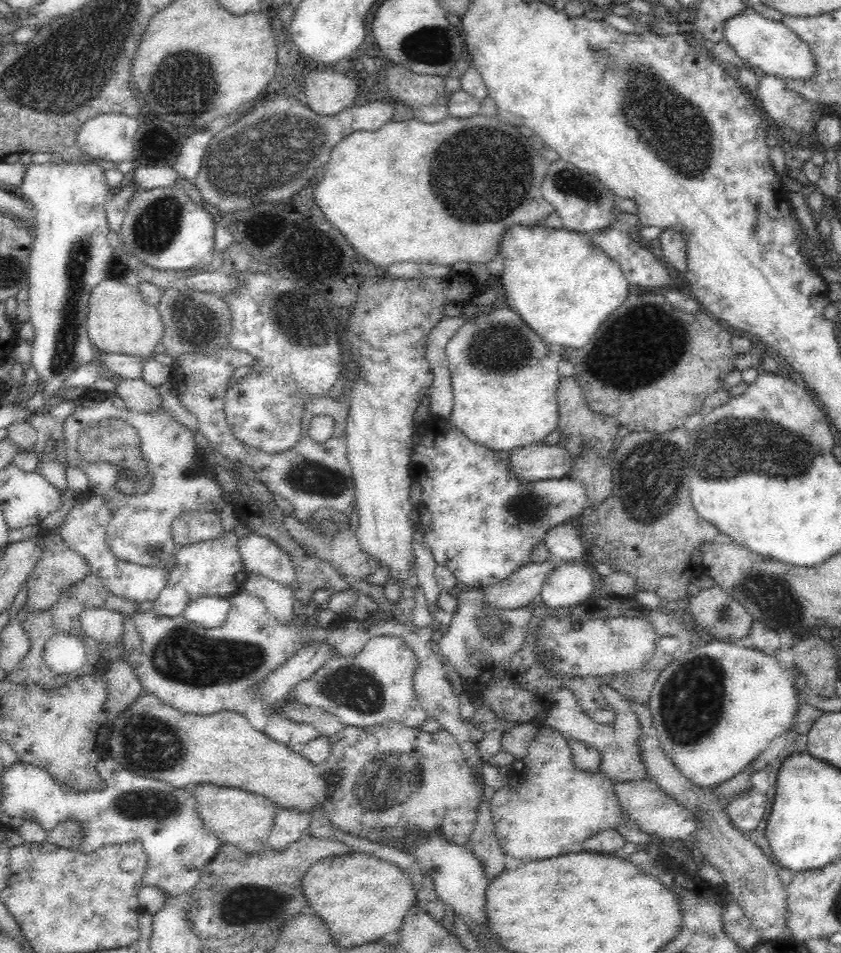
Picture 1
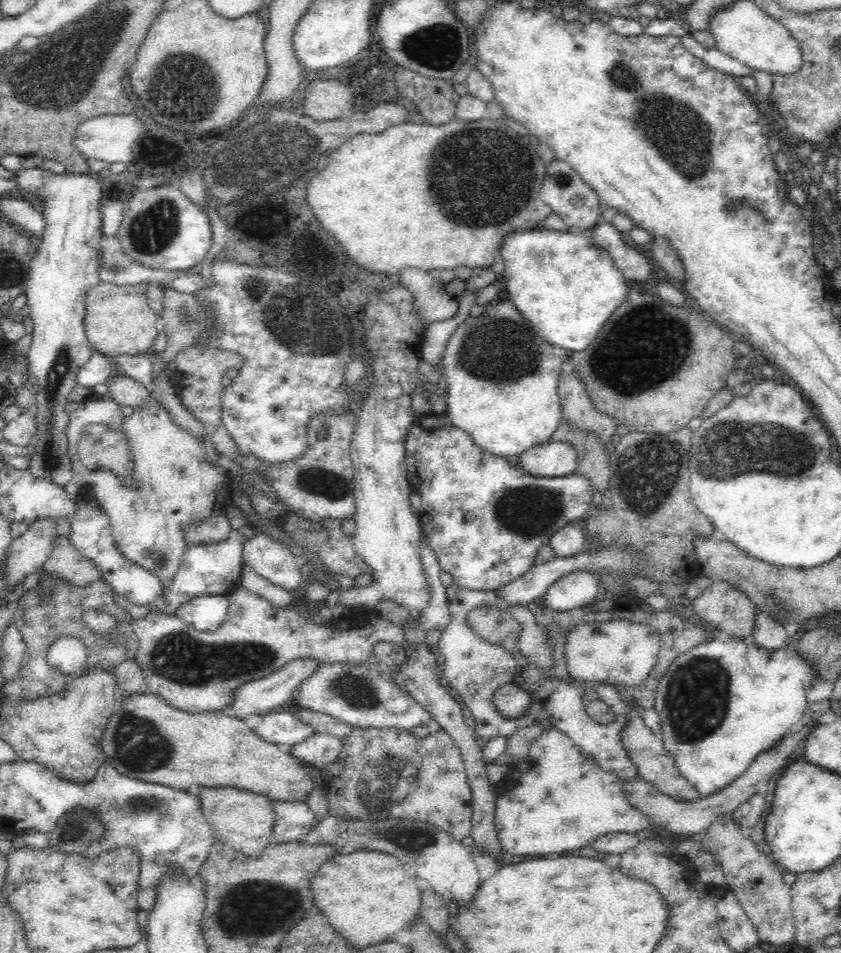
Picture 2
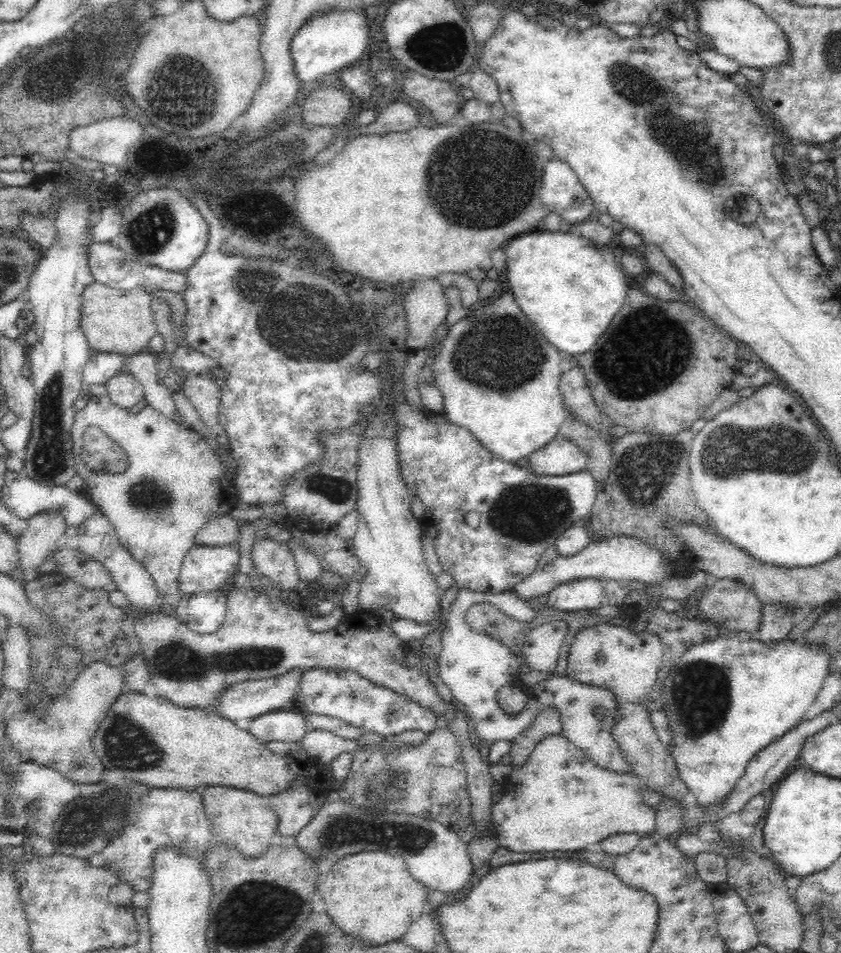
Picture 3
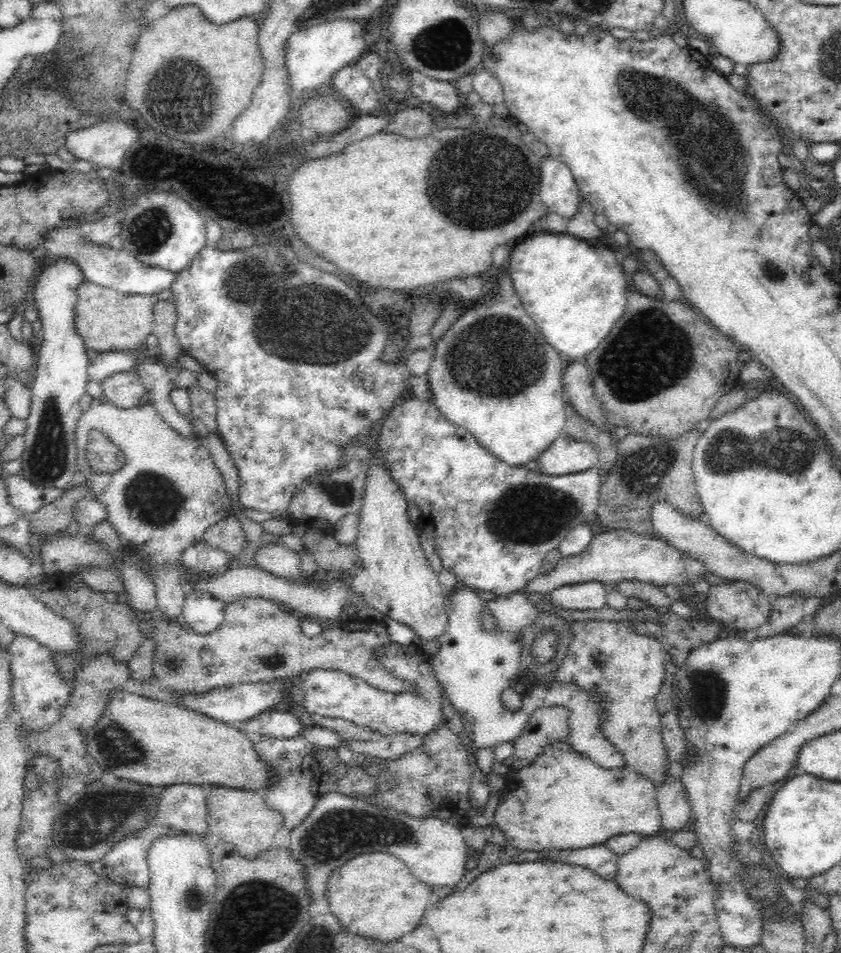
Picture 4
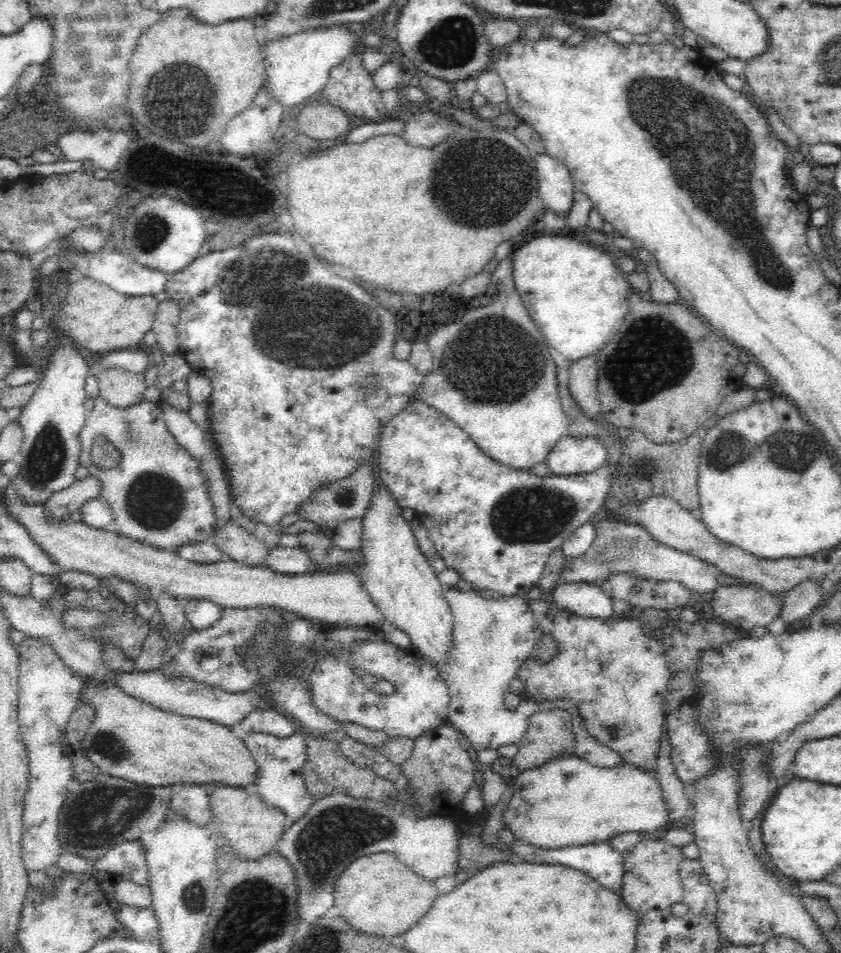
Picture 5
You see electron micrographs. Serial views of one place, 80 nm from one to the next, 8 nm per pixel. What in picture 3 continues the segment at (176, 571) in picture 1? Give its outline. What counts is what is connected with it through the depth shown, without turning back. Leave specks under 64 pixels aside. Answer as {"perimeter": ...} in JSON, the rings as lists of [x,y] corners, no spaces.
{"perimeter":[[[196,545],[186,553],[179,572],[181,594],[216,590],[236,572],[239,547]]]}

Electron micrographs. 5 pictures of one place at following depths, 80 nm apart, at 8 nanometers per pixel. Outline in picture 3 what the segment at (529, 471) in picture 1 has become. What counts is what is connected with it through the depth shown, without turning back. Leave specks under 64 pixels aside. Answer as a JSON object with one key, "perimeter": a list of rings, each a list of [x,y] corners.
{"perimeter":[[[556,435],[545,447],[530,453],[530,470],[536,475],[563,476],[586,469],[587,454],[571,440]]]}

